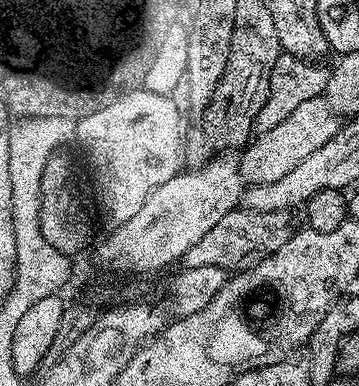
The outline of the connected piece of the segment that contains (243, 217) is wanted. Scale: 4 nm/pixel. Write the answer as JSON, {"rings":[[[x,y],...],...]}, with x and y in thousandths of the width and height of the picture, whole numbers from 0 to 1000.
{"rings":[[[677,534],[657,536],[610,567],[540,637],[529,637],[529,648],[510,663],[510,692],[607,689],[627,699],[666,699],[727,679],[783,645],[813,614],[819,585],[808,562],[802,549],[786,544],[696,544]]]}

